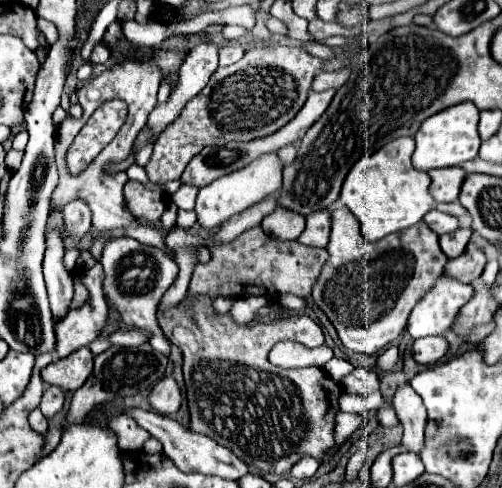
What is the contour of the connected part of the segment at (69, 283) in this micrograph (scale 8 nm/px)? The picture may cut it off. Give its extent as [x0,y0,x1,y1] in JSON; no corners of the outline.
[44,231,74,321]

